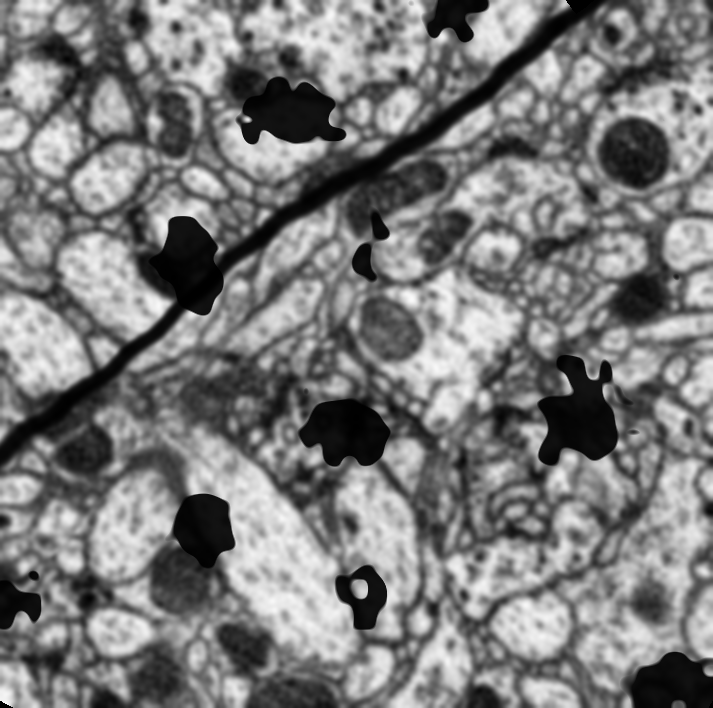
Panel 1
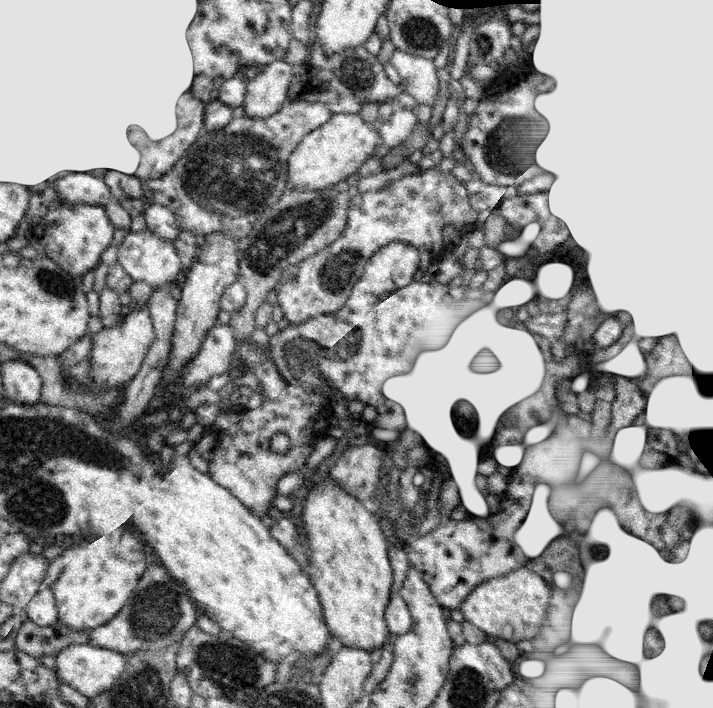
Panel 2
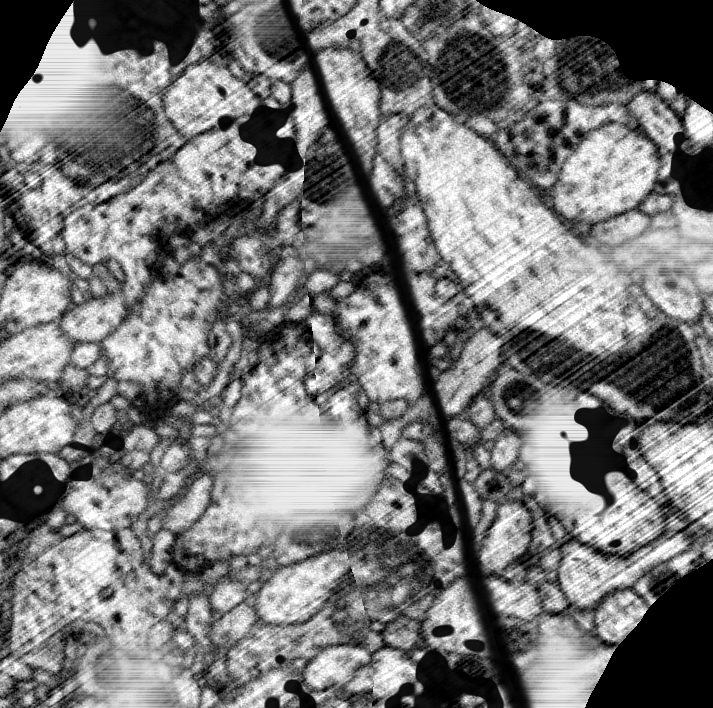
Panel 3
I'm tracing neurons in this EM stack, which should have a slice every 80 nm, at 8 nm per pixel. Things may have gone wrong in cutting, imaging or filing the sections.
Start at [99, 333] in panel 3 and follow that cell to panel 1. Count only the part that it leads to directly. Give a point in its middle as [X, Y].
[707, 375]

